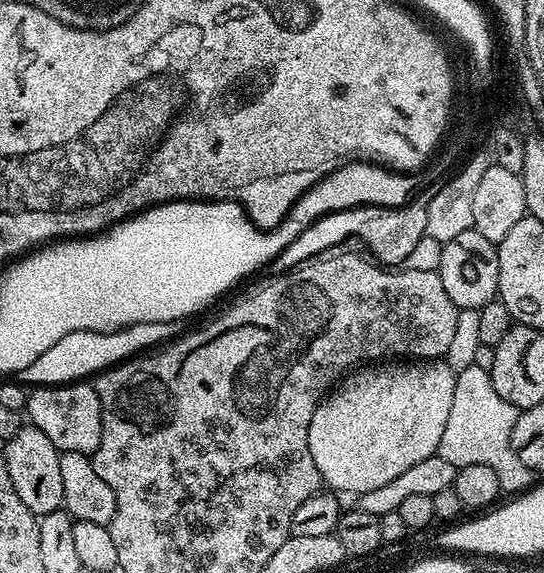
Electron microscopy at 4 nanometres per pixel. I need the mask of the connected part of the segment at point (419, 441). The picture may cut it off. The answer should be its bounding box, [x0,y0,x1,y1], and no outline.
[309,360,456,496]

